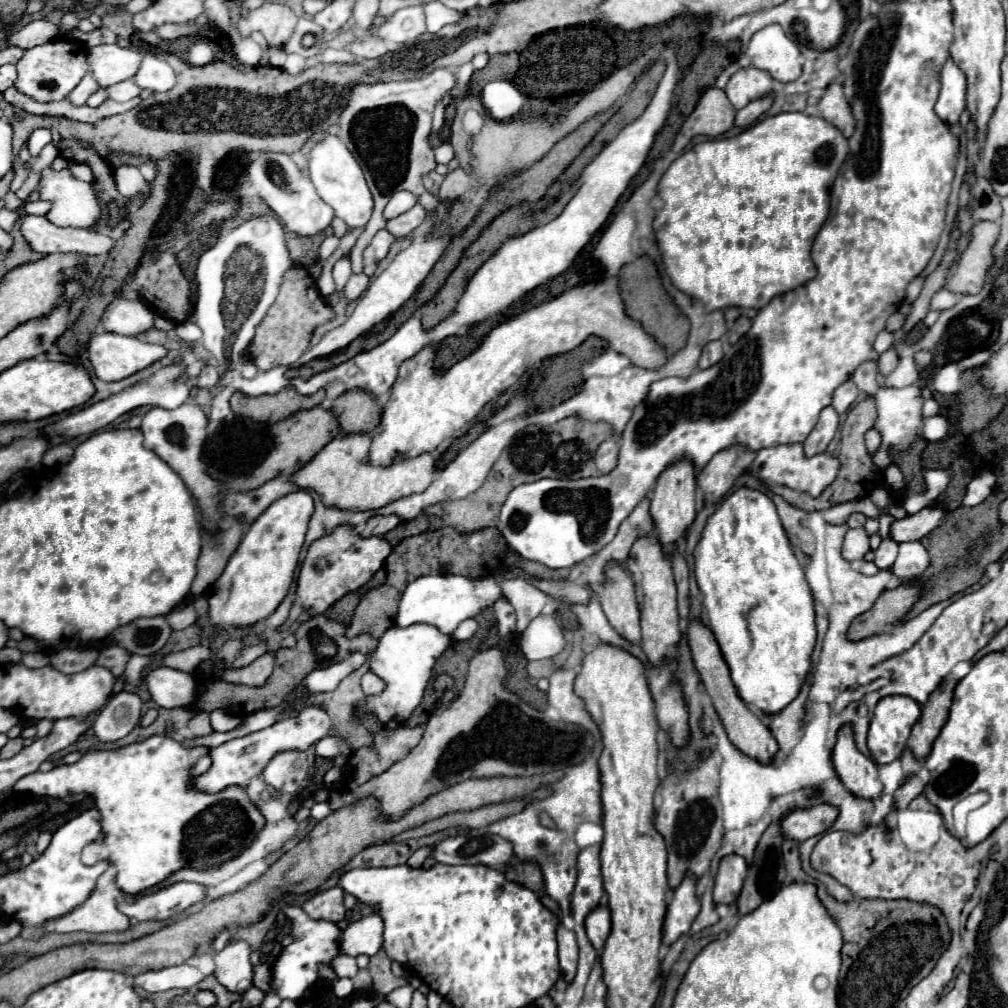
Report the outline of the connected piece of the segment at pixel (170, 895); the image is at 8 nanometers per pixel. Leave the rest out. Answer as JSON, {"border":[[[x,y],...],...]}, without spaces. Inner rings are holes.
{"border":[[[177,882],[173,886],[161,888],[157,892],[147,892],[137,896],[137,902],[123,902],[119,904],[119,910],[137,920],[167,920],[173,916],[179,916],[181,912],[189,910],[195,904],[201,904],[207,898],[207,888],[193,882]]]}

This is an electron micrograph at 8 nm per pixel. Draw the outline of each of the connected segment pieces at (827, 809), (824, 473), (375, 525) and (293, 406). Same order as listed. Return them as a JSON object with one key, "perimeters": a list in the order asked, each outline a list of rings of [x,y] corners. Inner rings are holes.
{"perimeters":[[[[817,804],[811,808],[799,808],[799,810],[791,812],[781,822],[781,830],[783,830],[783,836],[803,842],[811,836],[825,834],[833,826],[837,816],[839,816],[839,810],[831,804]]],[[[781,444],[773,448],[763,448],[757,452],[751,470],[765,482],[789,486],[797,492],[805,492],[813,498],[817,498],[837,476],[839,472],[839,460],[831,454],[815,454],[811,458],[805,456],[803,444]]],[[[373,516],[369,518],[361,528],[359,528],[359,536],[369,538],[369,536],[383,536],[389,530],[393,530],[401,520],[397,516]]],[[[287,386],[279,394],[257,396],[257,398],[243,396],[237,392],[231,398],[231,408],[237,416],[245,416],[255,422],[271,422],[273,424],[273,422],[285,420],[301,410],[319,406],[323,402],[323,398],[325,398],[323,390],[319,390],[311,396],[299,396],[293,386]]]]}

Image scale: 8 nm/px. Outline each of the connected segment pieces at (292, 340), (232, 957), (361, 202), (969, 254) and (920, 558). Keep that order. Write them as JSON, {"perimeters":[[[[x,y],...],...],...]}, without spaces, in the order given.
{"perimeters":[[[[291,266],[283,276],[281,290],[275,304],[267,310],[265,318],[255,330],[255,336],[251,340],[253,348],[249,344],[247,356],[261,372],[271,370],[275,366],[291,366],[309,348],[313,330],[331,318],[333,318],[333,310],[321,298],[311,274],[303,266]]],[[[229,942],[221,952],[215,954],[215,976],[229,992],[247,992],[253,986],[253,964],[249,962],[247,942]]],[[[327,136],[313,146],[309,154],[309,170],[311,170],[311,182],[315,184],[315,190],[335,210],[337,218],[341,218],[351,228],[363,228],[369,222],[373,214],[371,190],[365,182],[359,162],[353,158],[353,154],[337,136]]],[[[977,222],[971,226],[969,244],[961,252],[957,268],[945,284],[947,290],[957,294],[977,294],[983,288],[987,268],[991,266],[991,248],[997,236],[997,222]]],[[[899,544],[899,556],[893,564],[893,574],[899,580],[919,576],[929,564],[927,550],[923,546],[911,546],[911,544]]]]}

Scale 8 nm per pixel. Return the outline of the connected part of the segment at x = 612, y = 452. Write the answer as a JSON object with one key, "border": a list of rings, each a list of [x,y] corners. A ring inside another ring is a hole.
{"border":[[[613,438],[605,440],[605,442],[597,448],[597,452],[595,452],[597,470],[599,470],[601,474],[611,472],[611,470],[615,468],[615,464],[617,464],[617,454],[619,454],[619,444],[617,444]]]}

